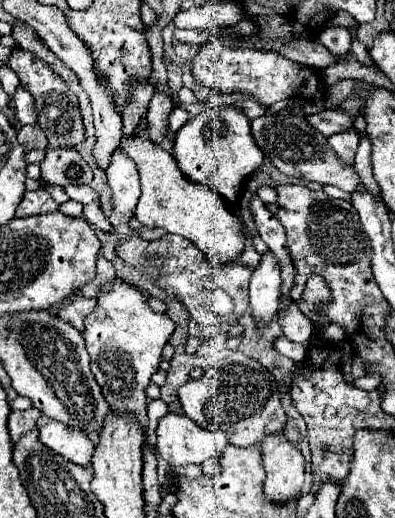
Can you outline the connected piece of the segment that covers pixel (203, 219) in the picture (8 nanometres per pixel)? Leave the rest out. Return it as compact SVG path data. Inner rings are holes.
M138 136L132 140L124 140L122 148L130 158L134 158L140 174L142 196L134 212L138 222L148 228L166 228L170 234L188 238L200 252L204 252L210 266L222 268L226 264L240 262L246 234L242 232L240 220L220 204L214 190L188 180L178 168L174 156L152 140Z

